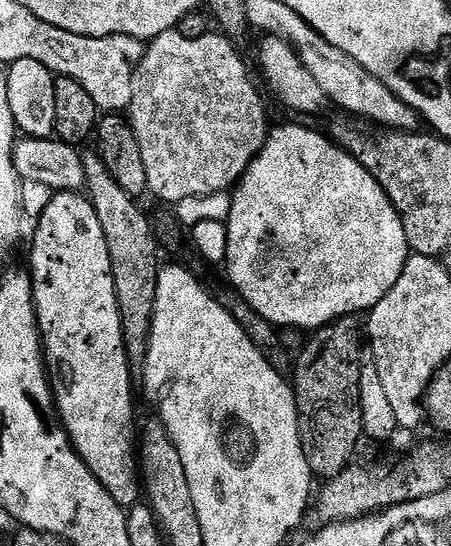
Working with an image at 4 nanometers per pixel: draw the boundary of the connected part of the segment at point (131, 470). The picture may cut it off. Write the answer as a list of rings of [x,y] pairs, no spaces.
[[[55,192],[36,226],[29,273],[55,409],[83,463],[101,480],[113,500],[130,508],[141,498],[135,402],[131,399],[133,372],[123,343],[101,220],[97,220],[91,199],[82,193]]]

